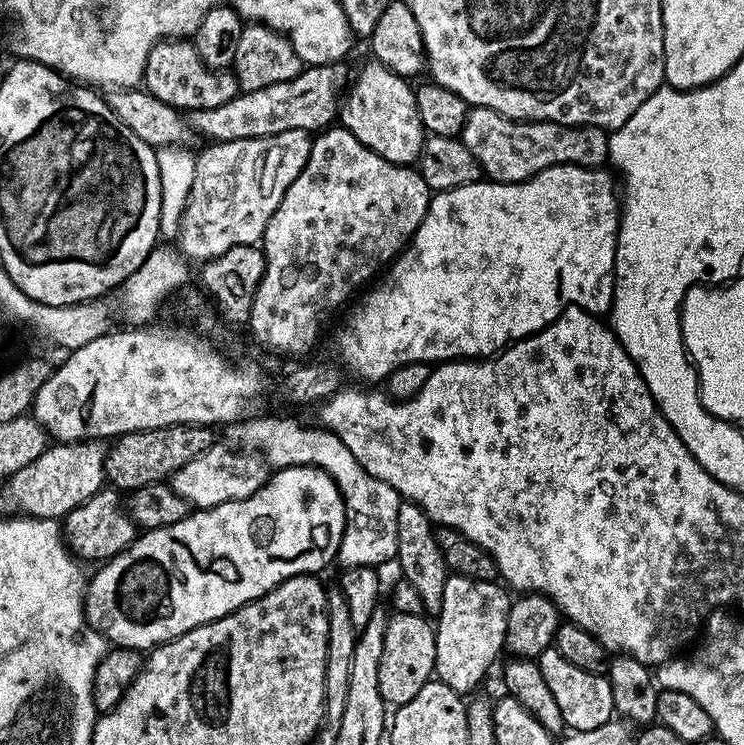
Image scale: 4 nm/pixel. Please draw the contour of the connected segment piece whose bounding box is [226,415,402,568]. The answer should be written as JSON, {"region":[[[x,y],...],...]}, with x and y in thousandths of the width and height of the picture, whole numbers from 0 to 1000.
{"region":[[[344,558],[305,570],[305,589],[319,603],[343,607],[353,612],[362,630],[431,628],[454,652],[462,670],[462,715],[457,729],[456,756],[462,762],[476,760],[512,760],[523,752],[531,753],[535,738],[535,685],[540,667],[519,647],[503,642],[470,609],[465,593],[454,588],[442,574],[407,569],[382,558]]]}

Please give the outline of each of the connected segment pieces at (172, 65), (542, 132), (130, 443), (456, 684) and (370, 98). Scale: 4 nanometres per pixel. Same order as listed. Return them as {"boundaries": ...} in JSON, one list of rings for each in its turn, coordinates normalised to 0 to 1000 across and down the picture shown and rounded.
{"boundaries":[[[[247,51],[218,54],[207,62],[207,67],[202,67],[191,113],[203,129],[249,152],[298,142],[298,137],[309,137],[309,132],[324,125],[323,113],[310,95],[280,91],[277,83],[266,78],[262,58]]],[[[657,145],[630,149],[617,187],[637,207],[645,230],[669,247],[700,247],[746,220],[812,226],[817,212],[819,179],[792,166],[746,166],[738,161],[687,161]]],[[[235,569],[227,574],[171,580],[157,585],[144,600],[140,643],[167,663],[176,663],[191,652],[224,646],[245,626],[261,620],[266,609],[285,601],[285,580],[284,573],[273,569]]],[[[603,772],[599,792],[594,792],[594,819],[585,828],[586,846],[586,899],[585,911],[593,913],[605,926],[620,932],[634,932],[651,913],[651,906],[661,897],[661,890],[679,874],[680,830],[685,800],[671,783],[642,781],[625,773]]],[[[495,83],[480,102],[477,98],[461,130],[454,161],[487,196],[503,201],[503,207],[519,212],[519,217],[554,223],[565,213],[573,179],[562,158],[555,114],[548,113],[552,111],[544,103],[530,99],[519,89]]]]}

